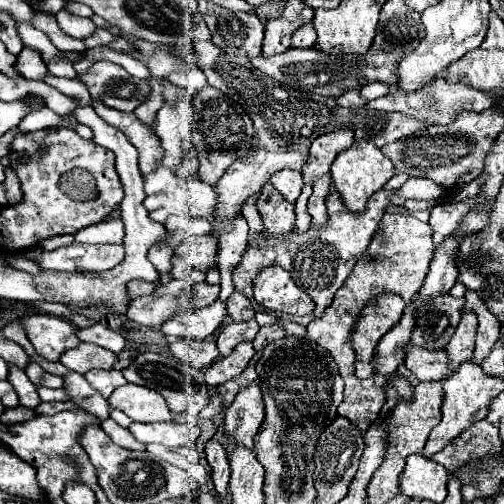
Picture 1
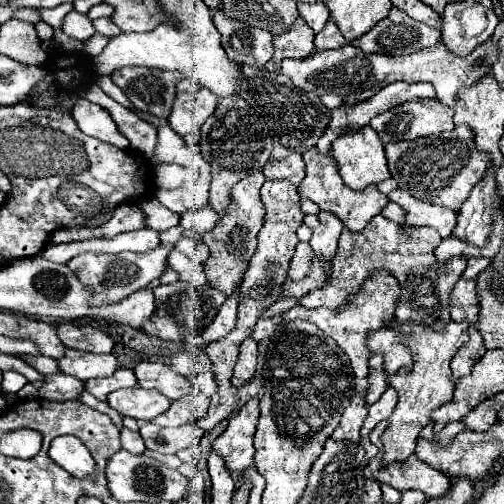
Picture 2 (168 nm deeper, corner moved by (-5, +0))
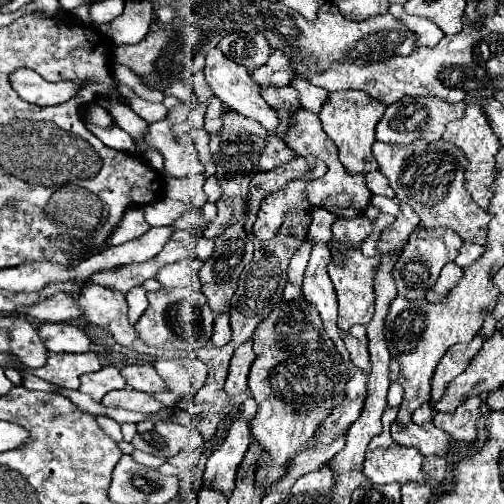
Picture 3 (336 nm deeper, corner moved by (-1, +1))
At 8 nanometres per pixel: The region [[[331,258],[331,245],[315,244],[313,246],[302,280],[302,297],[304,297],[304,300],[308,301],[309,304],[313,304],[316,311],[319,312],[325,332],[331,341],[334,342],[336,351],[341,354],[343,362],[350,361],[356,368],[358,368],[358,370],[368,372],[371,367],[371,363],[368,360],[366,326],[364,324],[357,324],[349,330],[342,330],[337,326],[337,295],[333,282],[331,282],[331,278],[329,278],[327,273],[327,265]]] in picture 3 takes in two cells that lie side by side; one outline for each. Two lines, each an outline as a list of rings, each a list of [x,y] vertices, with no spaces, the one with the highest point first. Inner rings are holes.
[[[315,244],[311,250],[302,280],[302,297],[315,306],[320,314],[325,332],[341,354],[343,362],[350,361],[350,354],[337,326],[338,301],[336,291],[327,273],[332,258],[331,245]]]
[[[357,324],[349,330],[339,329],[339,336],[343,339],[350,354],[350,362],[364,372],[368,372],[371,363],[368,360],[368,339],[366,326]]]

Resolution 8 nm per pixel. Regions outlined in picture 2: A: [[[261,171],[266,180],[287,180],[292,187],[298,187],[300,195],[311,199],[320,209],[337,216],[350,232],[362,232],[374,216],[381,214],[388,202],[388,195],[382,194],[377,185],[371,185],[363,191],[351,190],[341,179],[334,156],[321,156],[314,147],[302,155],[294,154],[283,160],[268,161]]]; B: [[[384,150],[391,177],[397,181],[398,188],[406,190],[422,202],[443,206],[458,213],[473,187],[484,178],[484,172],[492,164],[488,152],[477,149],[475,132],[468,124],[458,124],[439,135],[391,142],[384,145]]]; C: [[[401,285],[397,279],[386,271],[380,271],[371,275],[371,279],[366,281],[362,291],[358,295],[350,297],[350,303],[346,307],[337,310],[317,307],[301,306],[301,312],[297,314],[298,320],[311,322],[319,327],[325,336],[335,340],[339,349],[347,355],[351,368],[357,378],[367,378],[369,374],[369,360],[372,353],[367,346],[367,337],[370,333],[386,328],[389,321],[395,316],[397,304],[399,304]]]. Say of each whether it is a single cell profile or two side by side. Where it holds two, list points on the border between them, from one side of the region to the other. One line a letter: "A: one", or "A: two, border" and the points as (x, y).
A: two, border (302, 155), (304, 176), (298, 186)
B: one
C: one

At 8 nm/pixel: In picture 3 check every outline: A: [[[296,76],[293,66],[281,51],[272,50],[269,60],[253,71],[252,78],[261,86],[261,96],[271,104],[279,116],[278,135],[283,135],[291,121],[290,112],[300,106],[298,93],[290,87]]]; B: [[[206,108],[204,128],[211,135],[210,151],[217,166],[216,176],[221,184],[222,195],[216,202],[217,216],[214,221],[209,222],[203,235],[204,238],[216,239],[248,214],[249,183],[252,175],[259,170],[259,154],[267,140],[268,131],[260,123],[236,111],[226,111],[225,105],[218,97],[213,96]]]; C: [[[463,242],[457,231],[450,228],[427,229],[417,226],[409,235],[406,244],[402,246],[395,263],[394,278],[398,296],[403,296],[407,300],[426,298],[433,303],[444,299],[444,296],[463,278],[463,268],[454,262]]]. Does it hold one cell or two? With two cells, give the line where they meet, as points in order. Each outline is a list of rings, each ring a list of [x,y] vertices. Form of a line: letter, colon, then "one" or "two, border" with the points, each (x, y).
A: two, border (289, 85), (269, 85), (262, 88)
B: two, border (224, 109), (221, 115), (221, 129), (211, 136)
C: two, border (453, 262), (448, 262), (440, 270), (434, 283), (426, 291), (425, 297)

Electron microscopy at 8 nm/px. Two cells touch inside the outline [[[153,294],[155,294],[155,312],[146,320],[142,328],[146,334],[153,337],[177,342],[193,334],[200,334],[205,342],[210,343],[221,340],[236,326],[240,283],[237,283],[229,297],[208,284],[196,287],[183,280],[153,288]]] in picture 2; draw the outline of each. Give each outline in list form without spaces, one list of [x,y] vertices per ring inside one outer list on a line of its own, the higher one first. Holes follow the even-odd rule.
[[[183,280],[153,288],[153,294],[155,294],[155,312],[146,320],[142,329],[153,337],[173,342],[189,338],[193,334],[200,334],[204,326],[212,322],[228,297],[208,284],[196,287]]]
[[[237,283],[236,288],[234,288],[234,291],[227,297],[225,303],[221,305],[212,322],[202,329],[200,337],[205,340],[205,342],[210,343],[221,340],[227,333],[231,332],[232,328],[235,328],[239,296],[240,283]]]

